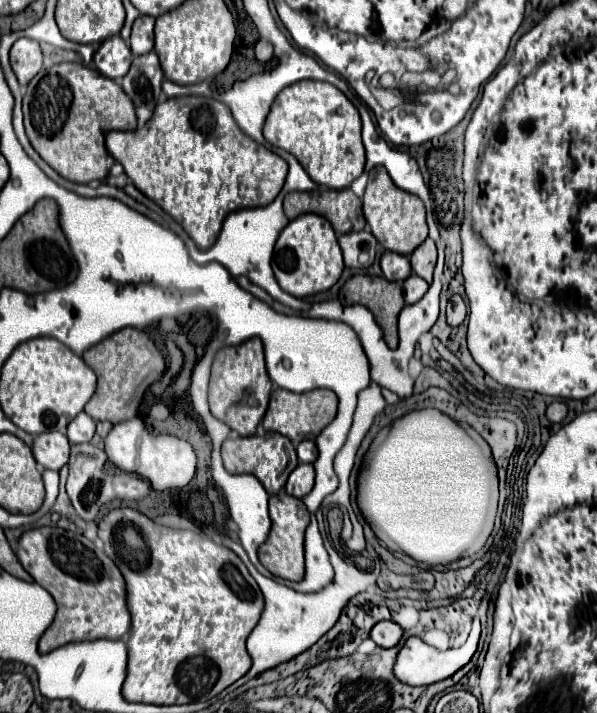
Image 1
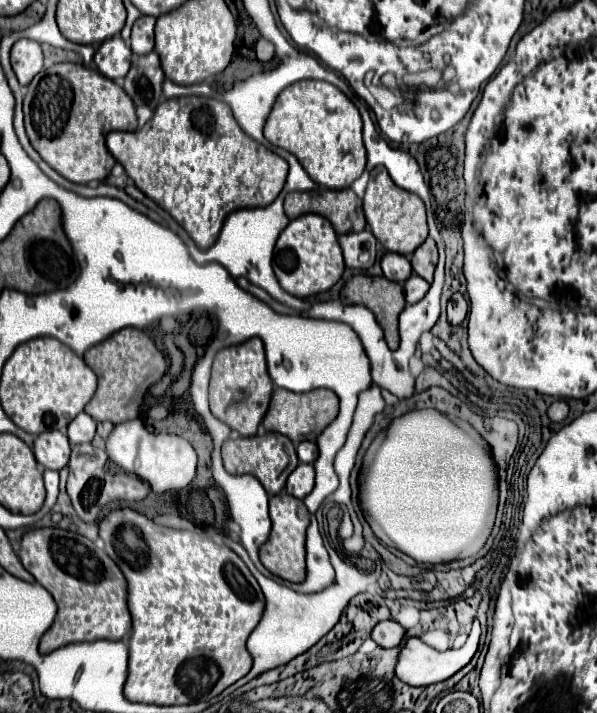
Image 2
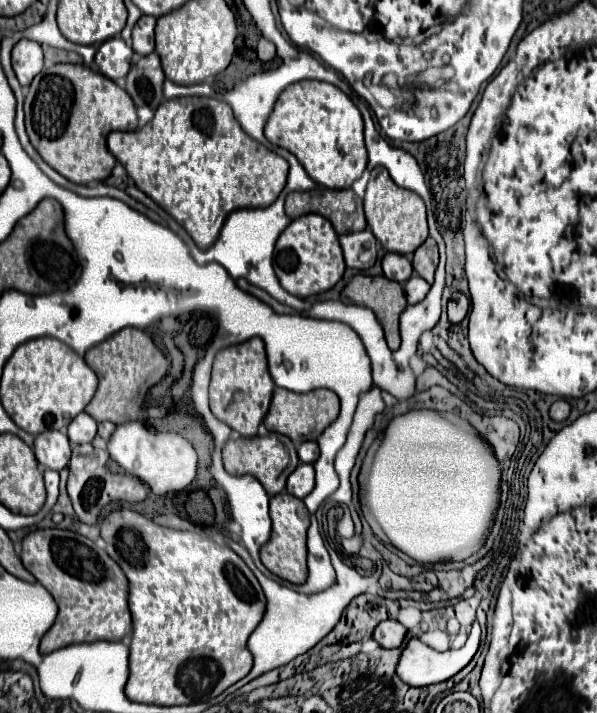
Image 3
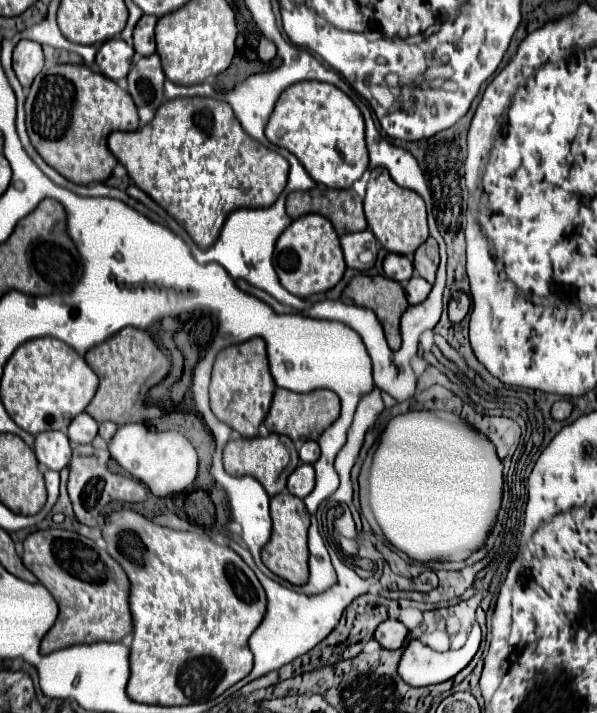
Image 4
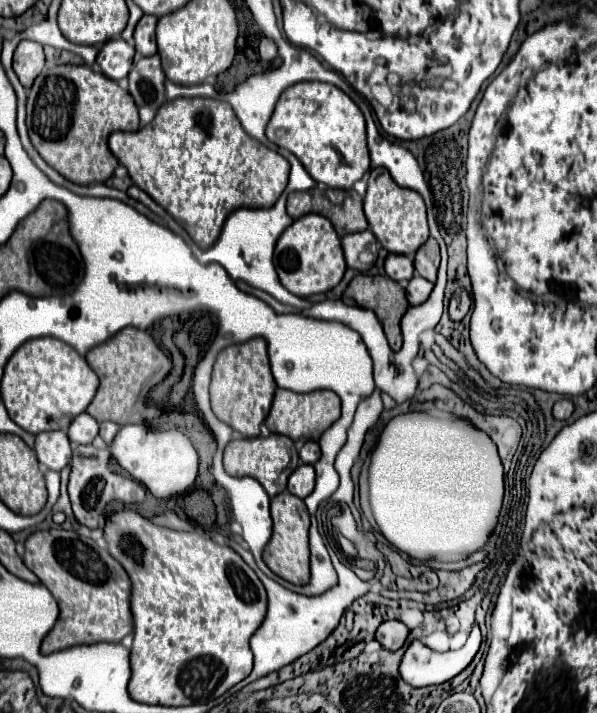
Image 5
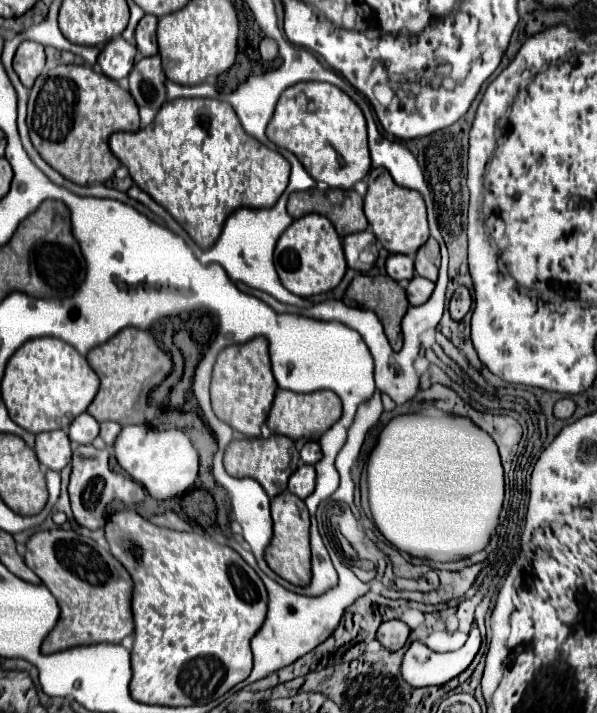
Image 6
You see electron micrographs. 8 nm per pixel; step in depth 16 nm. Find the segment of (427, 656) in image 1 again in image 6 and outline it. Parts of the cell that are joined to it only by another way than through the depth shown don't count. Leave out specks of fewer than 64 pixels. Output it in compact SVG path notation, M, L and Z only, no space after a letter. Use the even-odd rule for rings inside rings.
M472 626L468 642L456 652L434 652L422 642L412 642L404 654L400 672L412 686L440 686L464 672L480 648L478 626Z

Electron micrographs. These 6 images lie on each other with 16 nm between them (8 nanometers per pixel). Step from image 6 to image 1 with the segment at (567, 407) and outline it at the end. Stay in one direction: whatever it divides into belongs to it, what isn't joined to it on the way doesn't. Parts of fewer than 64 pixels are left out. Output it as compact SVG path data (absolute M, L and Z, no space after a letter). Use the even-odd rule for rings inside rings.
M552 402L548 408L546 408L546 418L550 422L562 422L566 418L566 406L562 402Z

